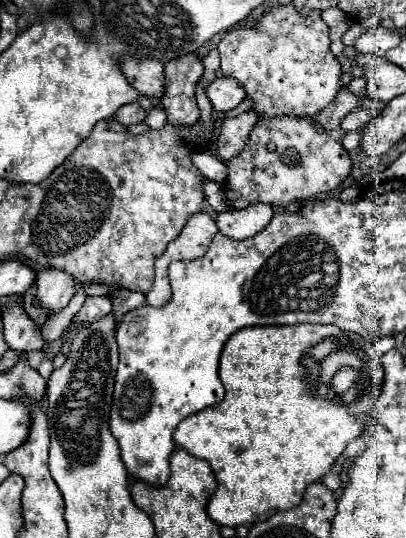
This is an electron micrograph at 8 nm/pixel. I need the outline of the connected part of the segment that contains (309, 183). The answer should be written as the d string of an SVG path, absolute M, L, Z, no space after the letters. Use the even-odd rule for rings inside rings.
M343 87L333 103L315 119L291 119L283 115L283 119L259 121L251 129L243 151L227 163L229 177L223 183L223 191L229 207L245 209L253 203L289 205L337 189L351 171L349 153L341 145L347 133L341 129L341 119L359 105L361 99ZM269 143L275 143L275 151L267 149Z

